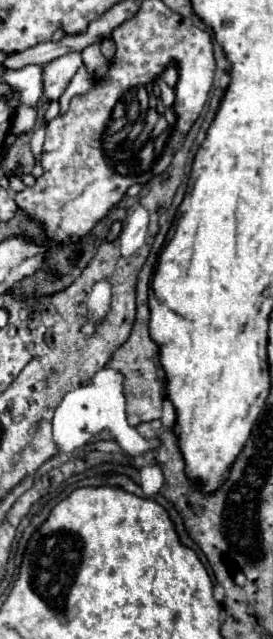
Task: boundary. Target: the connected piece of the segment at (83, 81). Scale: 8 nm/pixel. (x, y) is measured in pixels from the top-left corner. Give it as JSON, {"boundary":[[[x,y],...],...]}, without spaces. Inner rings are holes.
{"boundary":[[[82,64],[59,99],[59,115],[63,115],[68,111],[70,99],[72,99],[73,96],[89,91],[93,87],[93,85],[94,80],[92,76],[88,73],[85,65]]]}

